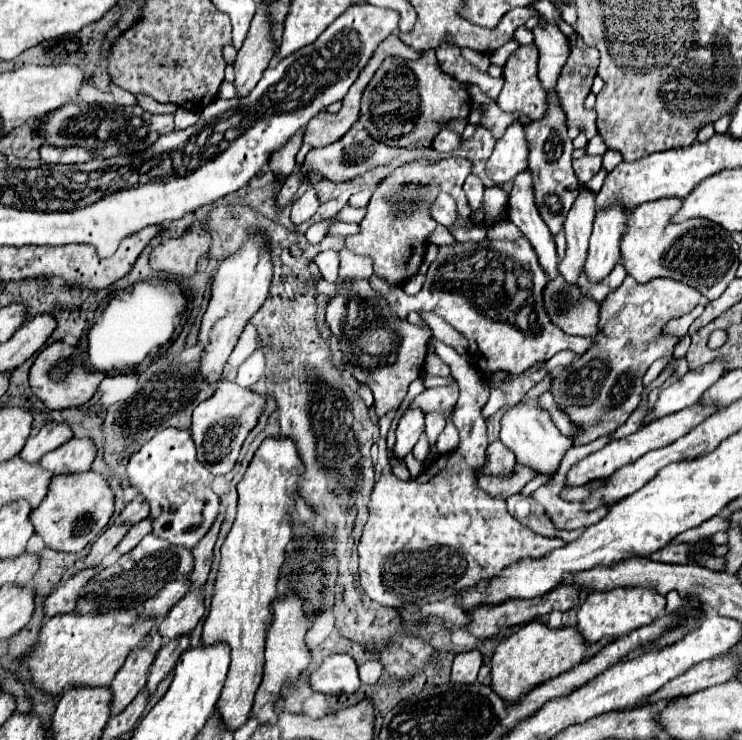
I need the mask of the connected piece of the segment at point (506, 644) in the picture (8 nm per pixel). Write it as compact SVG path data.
M531 621L517 633L499 643L491 657L491 689L507 703L517 703L521 697L531 693L537 685L571 671L575 665L585 661L595 649L589 649L581 635L573 629L549 629L545 623Z

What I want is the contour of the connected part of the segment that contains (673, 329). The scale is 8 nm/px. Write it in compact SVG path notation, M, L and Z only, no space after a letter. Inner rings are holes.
M699 305L697 309L693 309L691 313L687 313L687 315L683 315L683 317L677 317L677 319L671 319L667 325L665 325L665 333L669 333L669 335L673 335L673 337L685 337L687 335L687 329L689 329L689 325L703 313L703 305Z

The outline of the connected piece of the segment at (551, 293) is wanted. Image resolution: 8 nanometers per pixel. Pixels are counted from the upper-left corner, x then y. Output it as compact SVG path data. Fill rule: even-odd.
M555 277L543 289L543 305L549 319L567 335L581 335L581 337L595 337L599 333L599 303L593 297L587 297L577 285L565 283L563 277Z

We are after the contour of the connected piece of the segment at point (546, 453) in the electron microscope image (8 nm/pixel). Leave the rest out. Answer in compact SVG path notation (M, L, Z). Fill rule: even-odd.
M531 399L527 403L517 403L505 411L501 419L501 443L515 453L519 465L533 469L539 475L557 473L563 455L573 447L573 439L561 435L559 429L549 421L549 415L537 409L537 399Z

